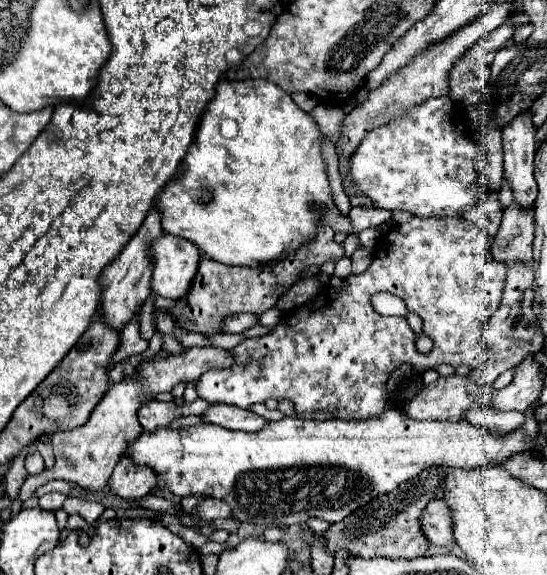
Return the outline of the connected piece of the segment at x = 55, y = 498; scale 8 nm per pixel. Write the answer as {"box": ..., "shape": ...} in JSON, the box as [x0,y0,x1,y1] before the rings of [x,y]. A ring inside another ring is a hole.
{"box":[39,492,67,512],"shape":[[[51,492],[51,494],[45,494],[45,496],[39,498],[39,506],[41,506],[43,510],[51,510],[51,512],[55,512],[55,510],[61,508],[61,504],[63,504],[65,498],[67,498],[67,496],[61,494],[61,492]]]}

